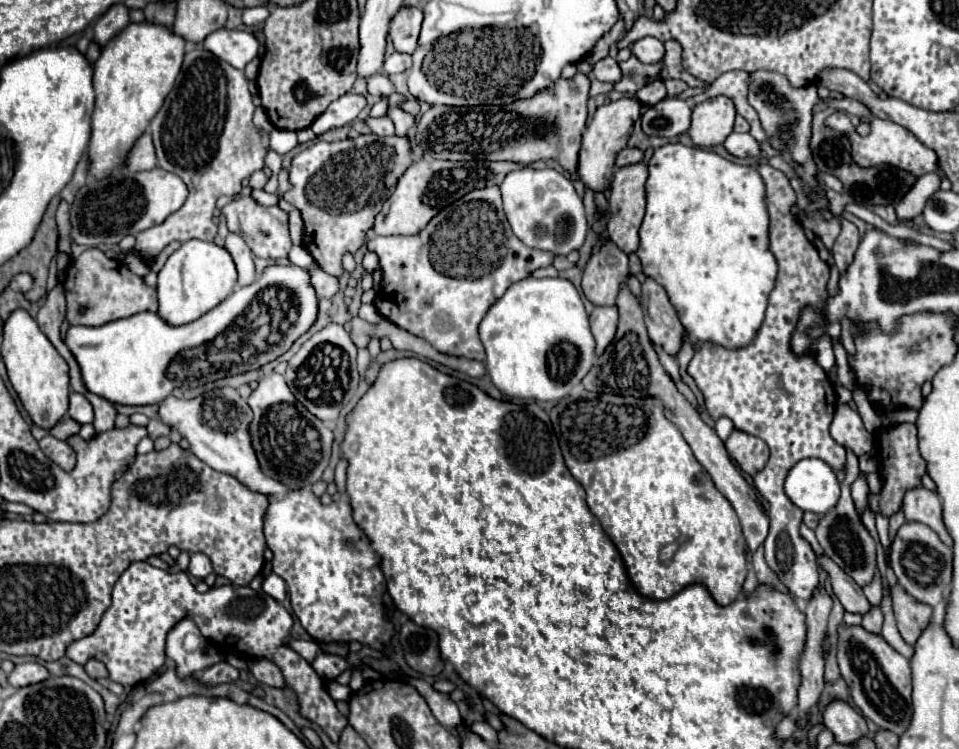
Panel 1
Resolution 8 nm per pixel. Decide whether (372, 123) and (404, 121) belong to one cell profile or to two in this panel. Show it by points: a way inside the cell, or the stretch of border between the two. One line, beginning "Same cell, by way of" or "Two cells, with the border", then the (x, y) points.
Two cells, with the border (387, 114), (387, 117), (390, 117), (391, 121), (393, 121), (394, 123), (394, 134)

